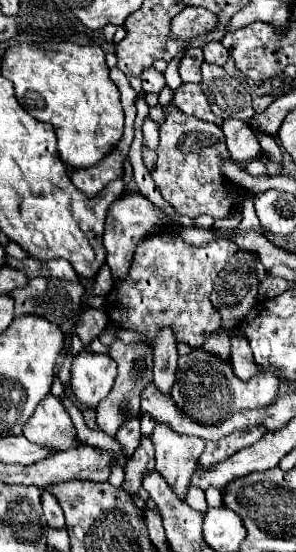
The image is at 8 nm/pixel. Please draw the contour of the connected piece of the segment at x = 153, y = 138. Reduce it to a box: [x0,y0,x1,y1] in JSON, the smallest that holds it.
[143,117,159,147]

